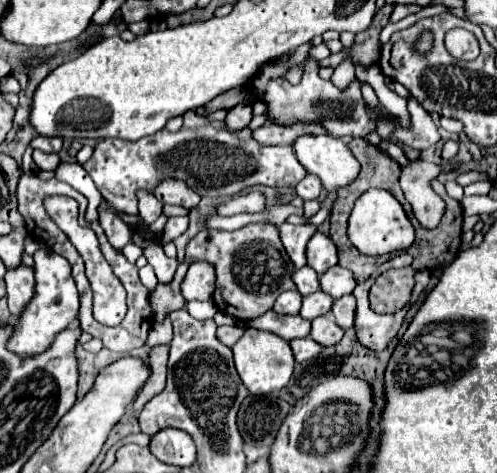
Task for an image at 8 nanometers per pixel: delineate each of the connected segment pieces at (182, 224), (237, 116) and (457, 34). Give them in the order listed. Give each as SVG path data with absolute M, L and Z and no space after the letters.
M174 216L174 218L168 218L166 222L166 228L160 236L160 246L172 242L174 238L178 238L180 234L184 234L188 228L188 216Z
M240 102L228 110L228 116L224 122L226 122L226 128L240 130L240 128L248 126L250 120L252 120L252 106L248 102Z
M454 28L445 36L445 46L452 56L460 60L472 60L480 54L480 46L473 33L463 28Z

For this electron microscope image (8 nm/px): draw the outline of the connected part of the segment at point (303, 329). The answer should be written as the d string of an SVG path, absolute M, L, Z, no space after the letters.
M268 310L266 314L258 316L258 320L248 320L246 326L272 332L284 340L294 338L306 338L310 332L310 322L302 316L288 316L288 314L276 314L274 310Z

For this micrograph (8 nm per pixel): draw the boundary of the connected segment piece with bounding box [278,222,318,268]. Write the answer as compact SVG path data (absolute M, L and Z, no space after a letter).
M284 222L280 228L280 238L282 238L282 244L288 252L288 256L292 258L294 266L296 268L302 268L306 266L306 244L308 240L314 236L314 232L318 230L314 224L288 224Z

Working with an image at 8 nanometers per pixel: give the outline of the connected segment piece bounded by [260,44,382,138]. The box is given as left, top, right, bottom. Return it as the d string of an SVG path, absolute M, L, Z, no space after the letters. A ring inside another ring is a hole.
M302 44L302 48L296 48L294 52L288 52L286 60L270 60L260 68L260 76L266 76L266 84L264 90L260 94L260 100L266 104L266 112L264 116L268 116L268 120L272 124L280 124L280 126L290 126L296 122L316 122L320 124L326 134L342 138L342 136L362 136L366 138L368 134L376 132L376 124L382 118L382 108L368 108L362 94L360 94L360 82L352 80L350 86L346 90L340 90L332 84L332 80L322 80L318 76L318 60L310 58L310 48L312 44ZM302 64L302 80L298 84L290 84L284 76L286 72L296 66Z

